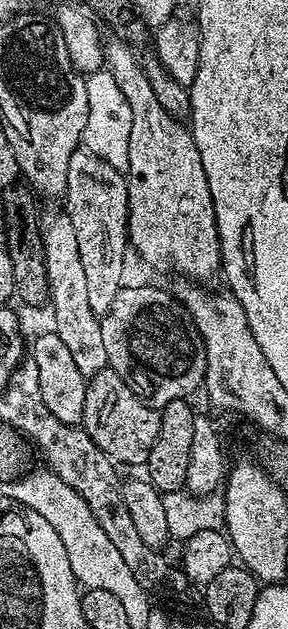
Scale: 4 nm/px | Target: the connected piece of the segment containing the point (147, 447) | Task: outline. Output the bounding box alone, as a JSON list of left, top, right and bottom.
[81,372,161,465]

